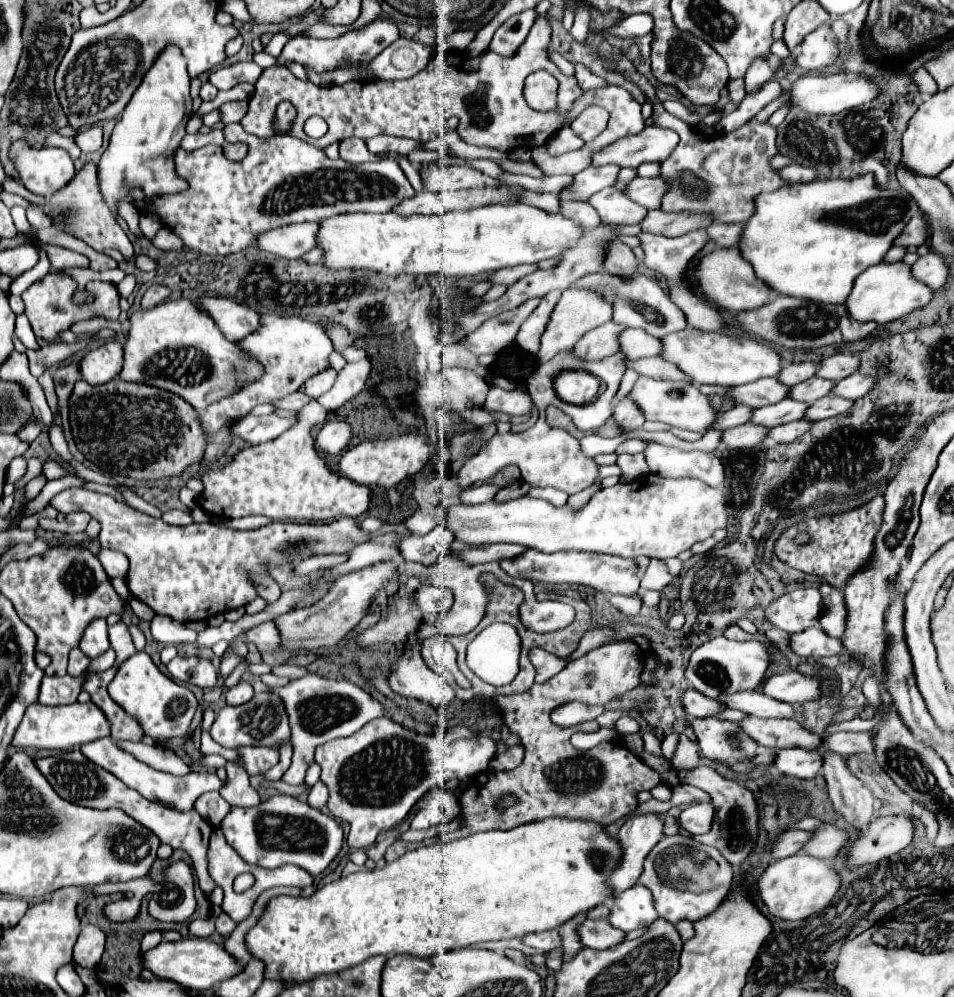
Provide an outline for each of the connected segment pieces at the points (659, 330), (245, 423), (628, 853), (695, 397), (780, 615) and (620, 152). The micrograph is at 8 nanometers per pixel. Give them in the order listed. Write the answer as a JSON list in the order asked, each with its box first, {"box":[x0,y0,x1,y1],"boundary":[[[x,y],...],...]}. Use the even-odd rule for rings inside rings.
[{"box":[573,273,687,337],"boundary":[[[593,273],[593,275],[587,275],[587,277],[579,279],[577,283],[573,283],[573,287],[599,291],[601,295],[605,295],[607,299],[613,301],[613,321],[615,323],[625,325],[625,327],[641,327],[653,337],[663,337],[663,335],[675,333],[675,331],[683,331],[683,327],[687,327],[687,319],[685,319],[683,311],[669,299],[669,295],[653,279],[649,279],[645,275],[635,275],[631,279],[623,279],[623,277],[605,275],[605,273]]]},{"box":[233,413,299,445],"boundary":[[[295,413],[293,417],[247,415],[233,425],[233,433],[237,437],[245,439],[249,445],[259,445],[259,443],[267,443],[271,439],[277,439],[283,431],[287,431],[287,427],[293,427],[297,421],[299,421],[299,413]]]},{"box":[607,813,663,891],"boundary":[[[657,813],[635,815],[621,825],[621,867],[615,869],[607,879],[615,891],[625,891],[637,883],[643,871],[645,855],[659,843],[659,839],[663,839],[663,819]]]},{"box":[629,377,717,441],"boundary":[[[639,377],[629,395],[643,409],[647,421],[665,421],[665,423],[669,423],[673,427],[689,429],[689,431],[673,430],[673,433],[682,440],[696,441],[701,439],[704,435],[703,433],[692,431],[707,431],[715,423],[715,419],[717,419],[717,411],[711,407],[709,399],[693,383],[655,381],[655,379],[649,379],[649,377]]]},{"box":[767,587,823,633],"boundary":[[[795,587],[767,607],[767,619],[787,633],[815,627],[823,613],[823,597],[817,587]]]},{"box":[593,127,679,167],"boundary":[[[645,127],[639,135],[629,135],[603,151],[593,155],[593,165],[619,165],[619,167],[639,167],[649,161],[665,161],[677,147],[679,135],[673,129]]]}]

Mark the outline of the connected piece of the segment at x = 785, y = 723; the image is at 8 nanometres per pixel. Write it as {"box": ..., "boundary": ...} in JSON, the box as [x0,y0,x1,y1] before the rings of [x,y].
{"box":[739,717,823,749],"boundary":[[[747,717],[739,721],[739,727],[747,731],[759,745],[771,749],[819,749],[823,739],[807,731],[795,719],[761,719]]]}

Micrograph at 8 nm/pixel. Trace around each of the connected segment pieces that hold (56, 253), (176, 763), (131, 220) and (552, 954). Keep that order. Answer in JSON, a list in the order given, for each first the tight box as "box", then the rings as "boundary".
[{"box":[31,237,89,269],"boundary":[[[31,237],[31,241],[35,241],[37,247],[47,253],[47,259],[51,261],[53,269],[89,267],[89,259],[85,255],[81,255],[81,253],[75,253],[75,251],[69,251],[69,249],[63,249],[63,247],[55,247],[55,245],[47,245],[47,243],[41,243],[41,241],[37,241],[33,237]]]},{"box":[117,741,191,775],"boundary":[[[117,741],[117,745],[125,751],[129,751],[131,755],[135,755],[139,761],[151,765],[153,769],[171,773],[171,775],[187,775],[191,773],[191,767],[187,763],[183,763],[175,753],[171,753],[169,749],[161,747],[161,745],[145,745],[145,743],[125,743],[125,741]]]},{"box":[118,202,142,236],"boundary":[[[120,202],[118,206],[118,214],[122,217],[128,224],[130,231],[135,236],[142,236],[142,233],[139,229],[139,219],[140,215],[136,207],[129,205],[129,203]]]},{"box":[546,947,563,972],"boundary":[[[562,947],[554,949],[547,954],[546,957],[546,967],[554,972],[557,972],[561,969],[562,962],[563,962],[563,950]]]}]

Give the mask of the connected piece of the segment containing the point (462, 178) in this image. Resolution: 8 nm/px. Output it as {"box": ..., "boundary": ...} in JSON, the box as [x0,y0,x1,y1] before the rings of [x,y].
{"box":[421,165,491,191],"boundary":[[[425,165],[421,169],[421,177],[425,181],[427,191],[459,191],[459,189],[475,189],[475,187],[491,187],[489,177],[473,171],[469,167],[449,167],[441,169],[437,165]]]}

